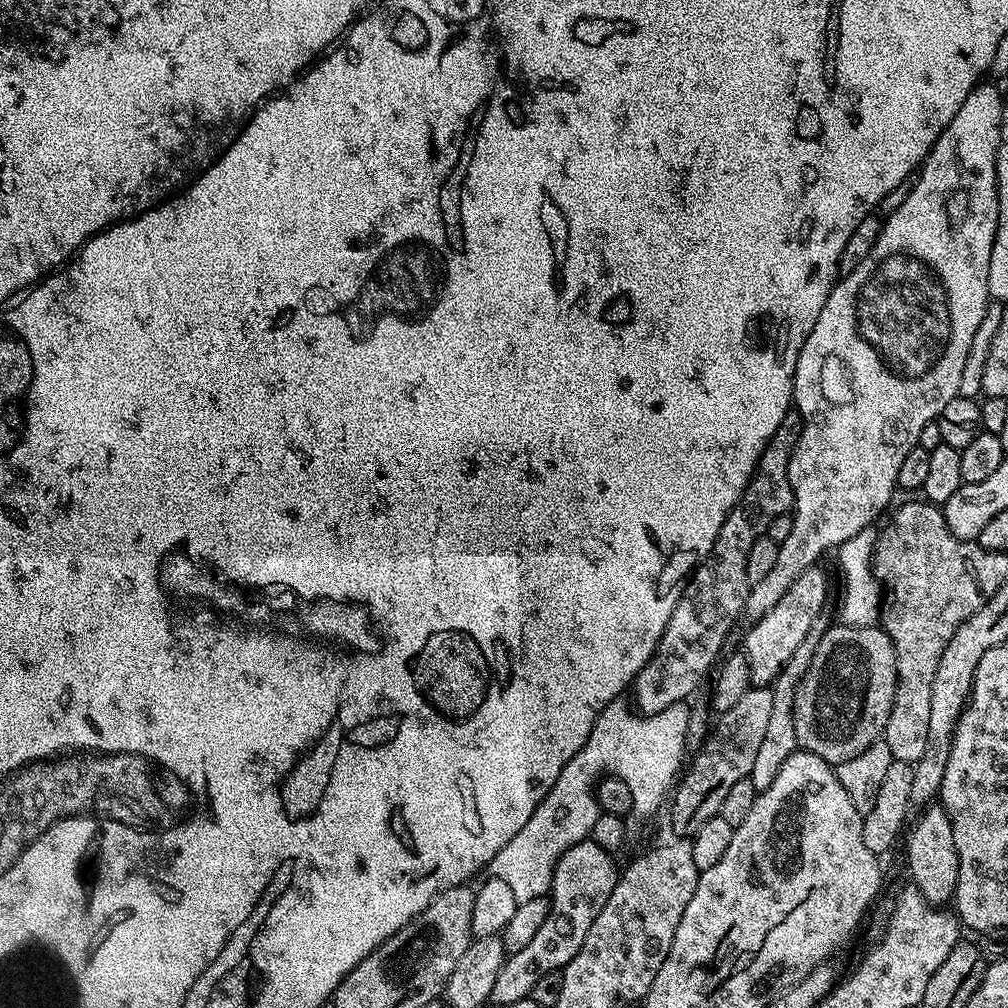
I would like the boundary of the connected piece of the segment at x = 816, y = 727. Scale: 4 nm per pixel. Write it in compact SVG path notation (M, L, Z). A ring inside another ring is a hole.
M833 623L822 642L818 642L818 650L814 650L814 658L810 658L810 666L796 691L794 734L797 745L833 766L846 762L846 758L854 758L854 754L862 754L866 746L883 737L894 706L895 689L896 651L883 627Z

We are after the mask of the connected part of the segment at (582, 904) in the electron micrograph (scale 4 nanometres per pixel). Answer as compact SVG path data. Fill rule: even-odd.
M591 838L570 846L570 850L566 850L566 854L562 854L562 858L558 858L552 875L546 922L542 922L538 934L534 934L534 938L530 938L529 944L524 949L511 953L505 959L502 970L498 974L498 982L494 984L490 999L492 1004L507 1006L510 1002L529 999L535 983L540 978L544 975L550 975L552 972L563 970L572 961L574 954L578 954L586 934L590 934L590 926L594 926L594 918L598 918L598 914L602 914L602 906L606 906L606 902L610 902L610 894L614 894L614 886L618 879L618 867L616 868L616 864L612 860L615 860L613 853L602 850L602 846L598 846Z

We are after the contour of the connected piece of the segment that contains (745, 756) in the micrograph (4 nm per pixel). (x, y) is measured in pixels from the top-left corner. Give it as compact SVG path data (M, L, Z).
M751 687L746 694L742 694L742 698L738 698L738 703L730 706L730 710L719 713L717 720L720 721L717 724L715 721L711 725L708 735L704 737L704 743L695 749L693 756L696 757L693 758L692 765L690 765L690 760L686 771L679 777L678 783L675 785L670 808L672 804L672 828L676 831L673 833L677 837L691 838L695 836L698 830L702 830L703 824L710 822L710 818L720 815L722 802L726 799L726 793L734 787L734 782L747 780L751 777L754 770L754 757L758 754L762 737L765 736L766 730L770 726L772 707L774 707L774 694L771 687Z

